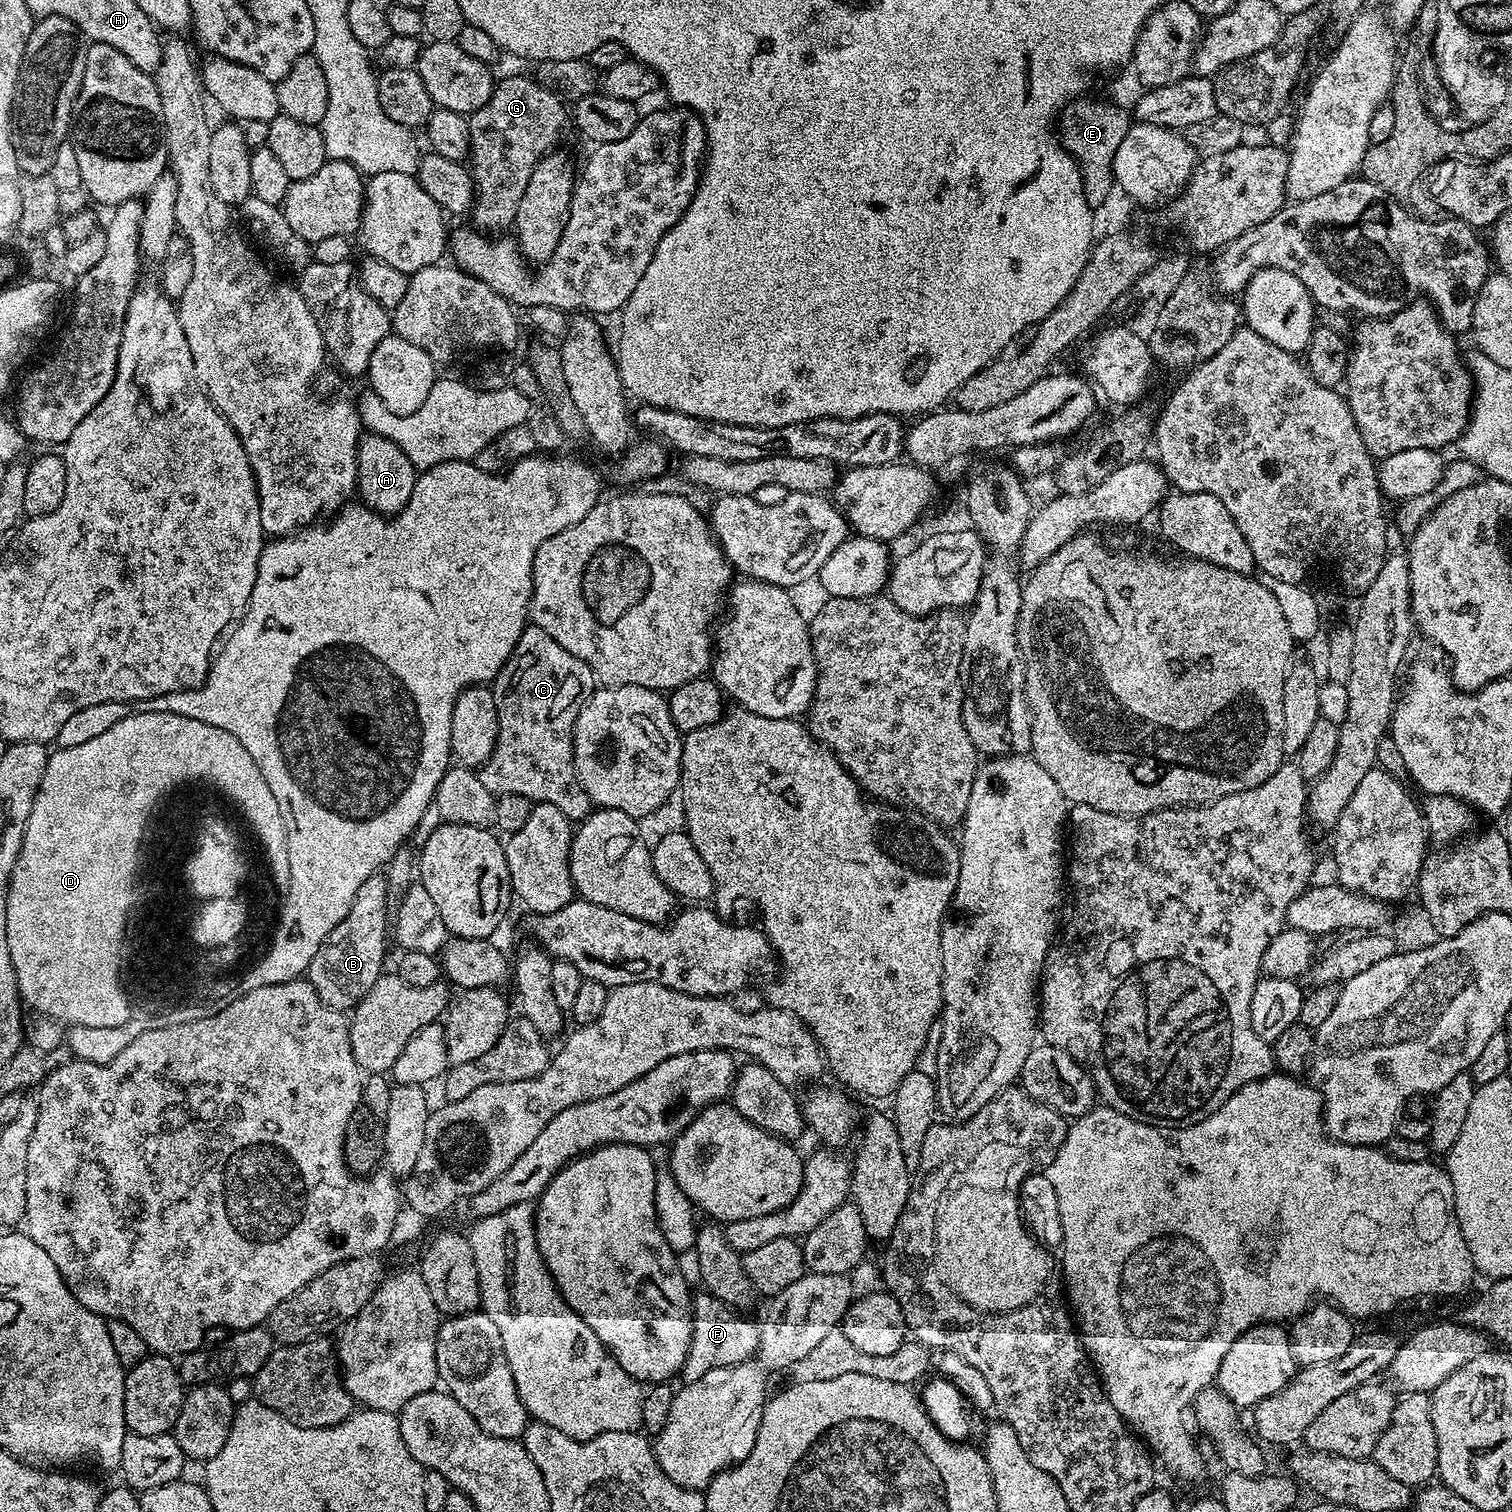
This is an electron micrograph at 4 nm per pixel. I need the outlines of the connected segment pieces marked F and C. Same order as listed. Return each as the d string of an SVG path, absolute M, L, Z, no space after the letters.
M701 1291L692 1298L692 1337L690 1350L686 1354L686 1362L682 1369L684 1384L698 1382L702 1374L711 1368L734 1366L753 1359L760 1342L760 1325L754 1319L747 1320L747 1315L737 1309L729 1308L709 1292Z
M528 626L490 687L494 694L494 706L498 706L498 738L490 758L478 769L482 786L496 796L509 792L524 795L531 802L558 806L558 810L562 810L562 814L573 822L586 819L590 801L576 781L576 767L572 761L572 728L576 725L582 706L598 687L590 666L586 666L582 658L574 658L570 650L558 646L558 642L554 642L546 630Z

